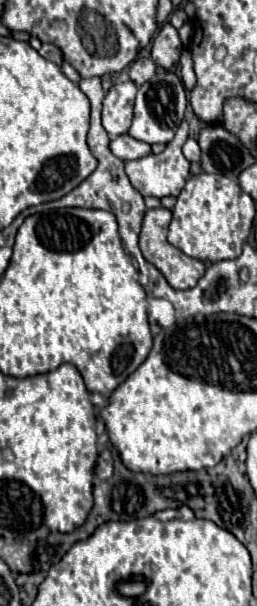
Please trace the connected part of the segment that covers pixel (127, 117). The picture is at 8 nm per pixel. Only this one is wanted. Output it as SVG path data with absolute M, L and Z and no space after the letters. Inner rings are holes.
M132 81L114 83L102 101L102 127L112 137L118 137L128 131L132 123L136 85Z

